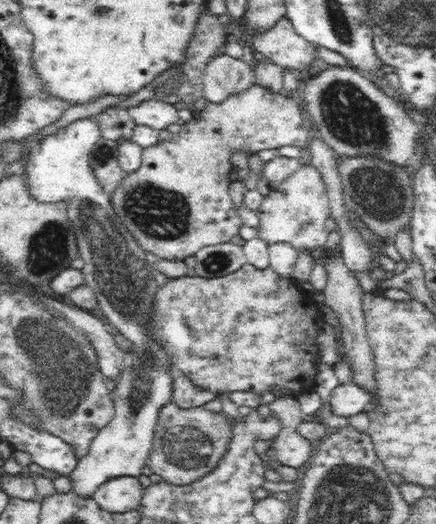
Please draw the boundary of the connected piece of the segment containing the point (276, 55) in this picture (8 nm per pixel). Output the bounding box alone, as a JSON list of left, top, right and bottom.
[249,17,317,71]

